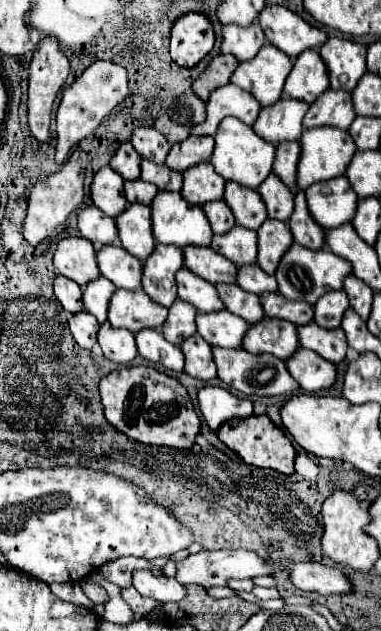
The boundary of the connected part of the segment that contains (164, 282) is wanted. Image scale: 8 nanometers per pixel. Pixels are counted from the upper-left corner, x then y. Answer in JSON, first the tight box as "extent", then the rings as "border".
{"extent":[142,244,182,306],"border":[[[156,244],[154,252],[142,266],[142,288],[160,306],[170,306],[176,300],[174,274],[182,268],[182,248],[174,244]]]}

